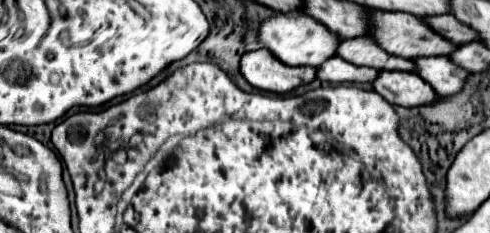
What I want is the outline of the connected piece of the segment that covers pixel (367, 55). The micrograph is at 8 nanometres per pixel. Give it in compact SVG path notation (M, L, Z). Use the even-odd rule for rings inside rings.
M369 36L341 40L337 46L337 56L355 66L371 66L375 70L403 70L403 72L413 70L413 64L409 60L387 54Z

